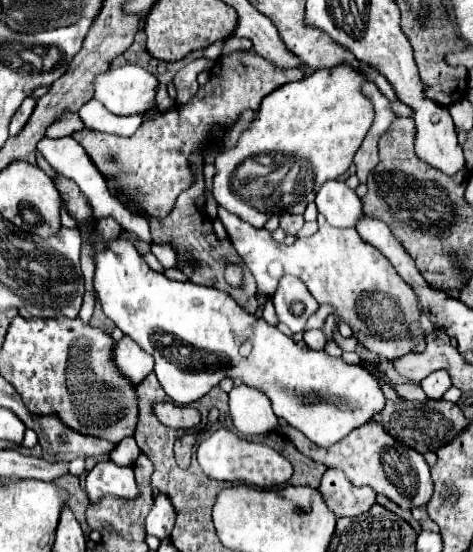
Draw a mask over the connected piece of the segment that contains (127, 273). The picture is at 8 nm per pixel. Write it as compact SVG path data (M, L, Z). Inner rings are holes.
M93 234L93 242L95 242L93 286L103 304L103 312L125 336L133 338L145 352L153 354L159 384L173 402L181 406L191 404L201 396L205 396L213 386L217 386L221 378L225 376L241 378L243 384L265 392L267 398L271 400L273 412L287 424L301 430L309 440L313 440L319 446L331 446L339 442L351 430L369 422L385 406L385 396L367 368L345 364L341 358L329 358L323 350L315 352L305 342L293 342L293 338L285 336L275 326L267 324L263 318L247 314L225 292L191 282L175 282L165 278L161 272L151 270L145 264L143 256L127 240L117 238L107 246L101 246ZM247 338L253 340L253 348L251 354L243 358L239 354L239 346Z

